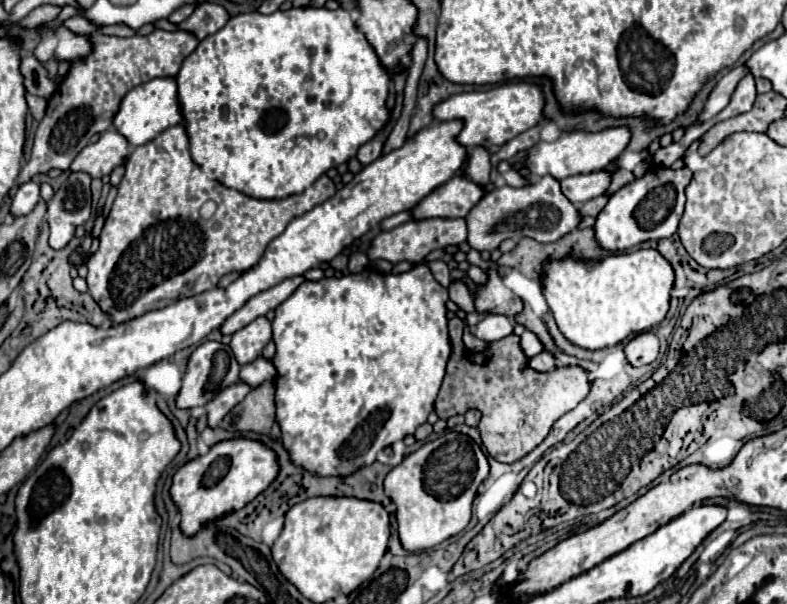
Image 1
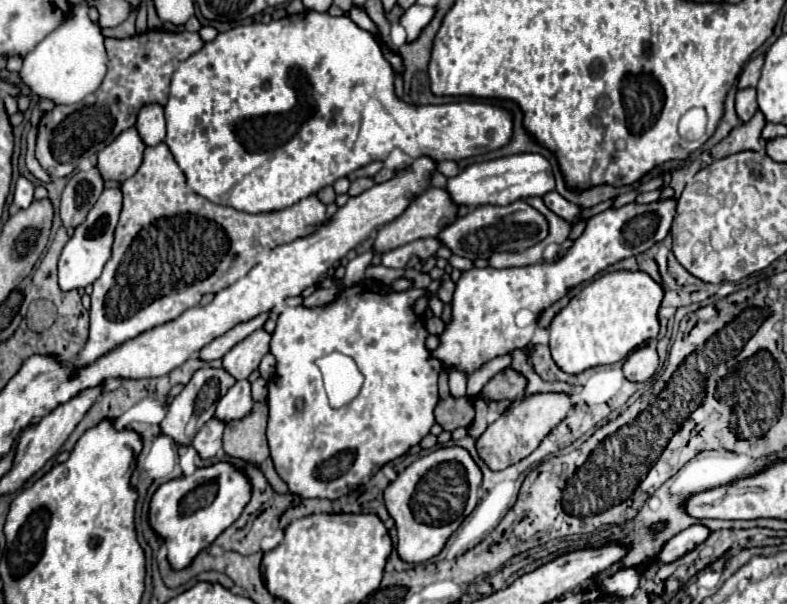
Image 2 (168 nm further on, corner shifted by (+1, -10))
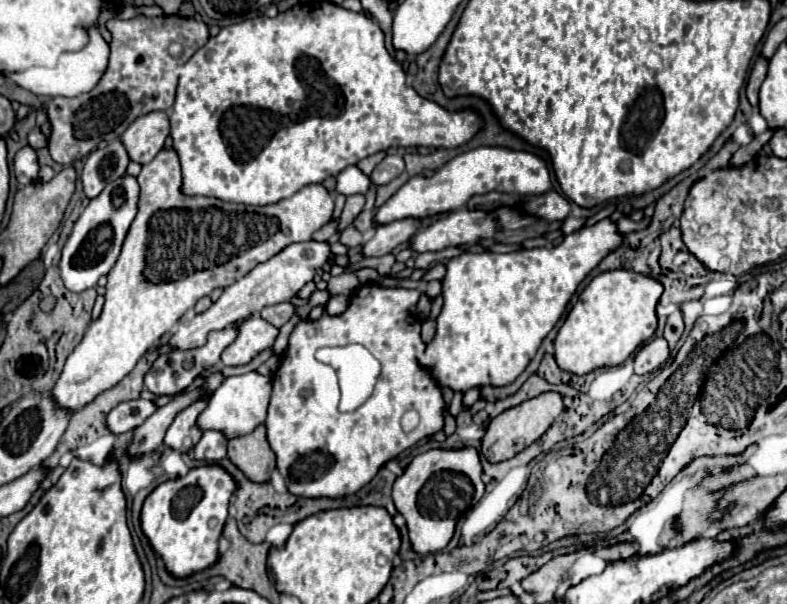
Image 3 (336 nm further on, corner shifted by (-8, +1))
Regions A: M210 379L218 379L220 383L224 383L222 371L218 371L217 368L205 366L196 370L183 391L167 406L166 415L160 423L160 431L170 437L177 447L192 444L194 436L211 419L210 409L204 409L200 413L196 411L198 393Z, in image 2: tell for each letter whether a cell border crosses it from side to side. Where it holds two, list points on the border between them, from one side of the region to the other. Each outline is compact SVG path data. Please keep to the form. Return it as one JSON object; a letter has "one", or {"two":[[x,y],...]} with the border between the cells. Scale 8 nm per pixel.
{"A":"one"}

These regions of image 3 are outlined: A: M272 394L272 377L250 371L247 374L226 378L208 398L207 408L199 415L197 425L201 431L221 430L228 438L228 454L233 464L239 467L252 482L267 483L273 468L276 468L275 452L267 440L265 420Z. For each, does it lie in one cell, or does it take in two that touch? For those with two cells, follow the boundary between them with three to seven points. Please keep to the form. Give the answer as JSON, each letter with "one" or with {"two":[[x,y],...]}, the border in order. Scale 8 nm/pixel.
{"A":{"two":[[264,423],[256,425],[247,433],[228,439]]}}

